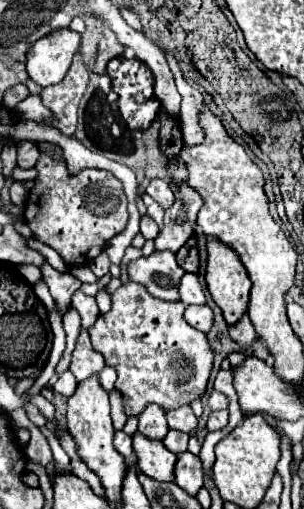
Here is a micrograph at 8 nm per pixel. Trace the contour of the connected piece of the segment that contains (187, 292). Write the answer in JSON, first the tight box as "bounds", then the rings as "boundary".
{"bounds":[179,273,205,305],"boundary":[[[185,273],[185,275],[181,277],[179,295],[181,295],[181,301],[183,301],[185,305],[205,303],[205,295],[203,295],[203,289],[201,289],[199,279],[197,279],[195,273]]]}

